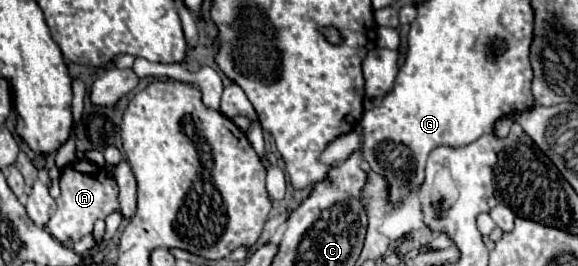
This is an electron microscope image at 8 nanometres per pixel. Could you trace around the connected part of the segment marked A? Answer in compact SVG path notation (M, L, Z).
M78 160L70 166L66 166L60 174L60 198L56 200L56 214L52 216L52 220L48 222L48 232L64 242L70 240L78 240L86 234L92 232L94 222L98 218L106 218L110 212L118 210L118 188L116 182L106 174L104 168L88 162L88 160Z

